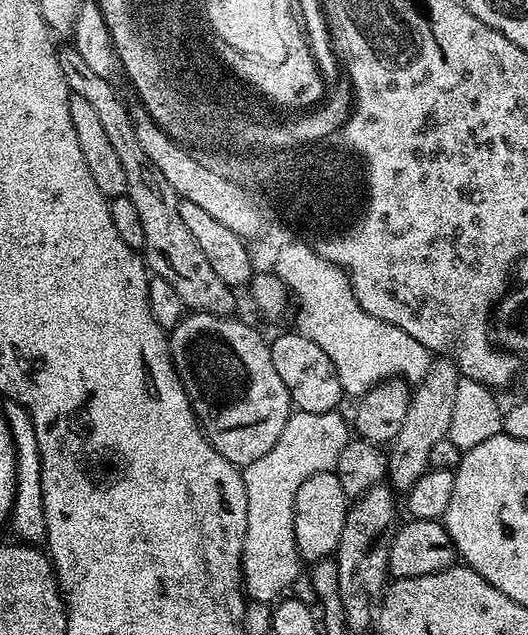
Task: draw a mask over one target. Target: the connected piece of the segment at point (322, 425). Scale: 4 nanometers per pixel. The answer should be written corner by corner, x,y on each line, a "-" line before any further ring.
297,410
290,413
287,424
283,424
283,432
279,432
279,440
275,440
271,452
259,456
259,460
243,467
247,492
247,532
243,540
241,580
244,593
252,601
276,603
288,591
285,589
289,585
290,589
302,577
303,561
296,548
295,524
293,523
295,496
299,491
299,486
313,473
332,471
339,460
339,452
343,452
343,448
351,440
350,423
346,419
344,422
339,415
337,410
327,412

